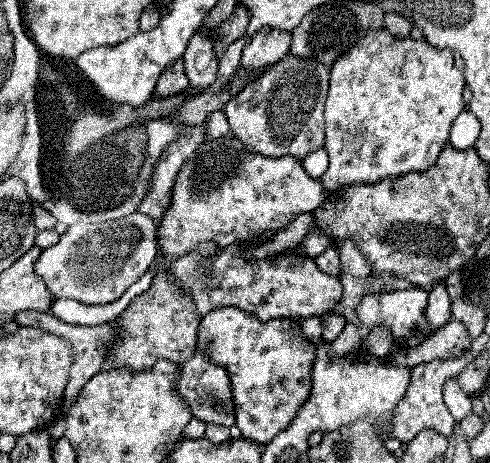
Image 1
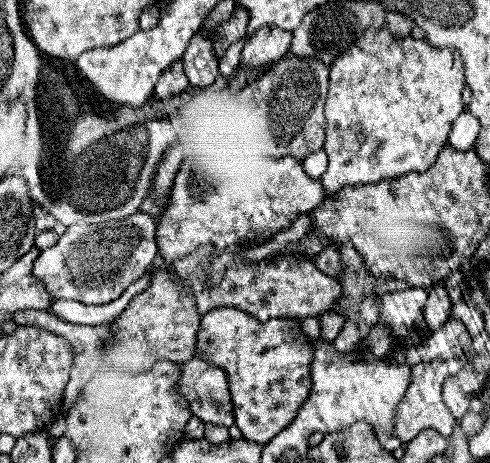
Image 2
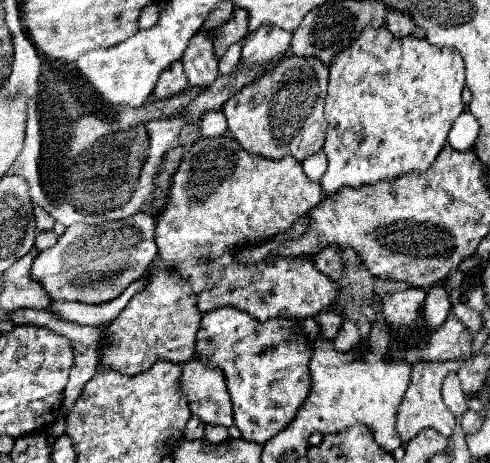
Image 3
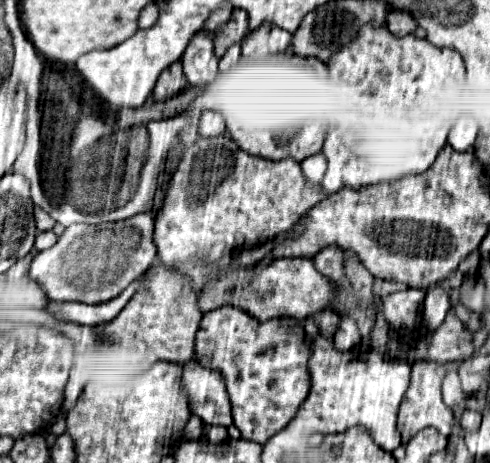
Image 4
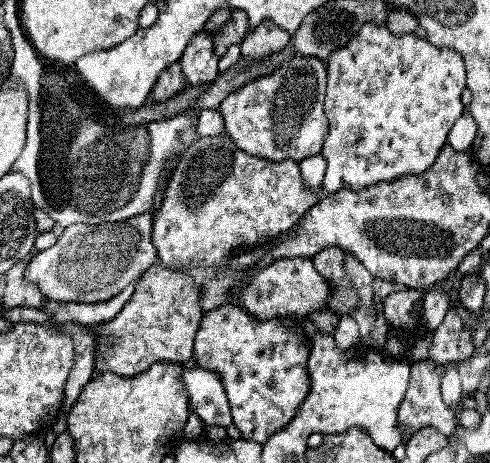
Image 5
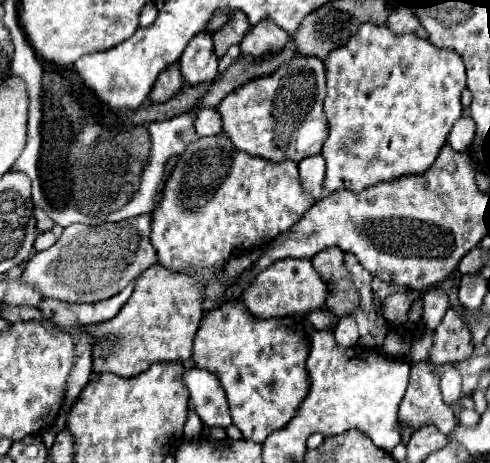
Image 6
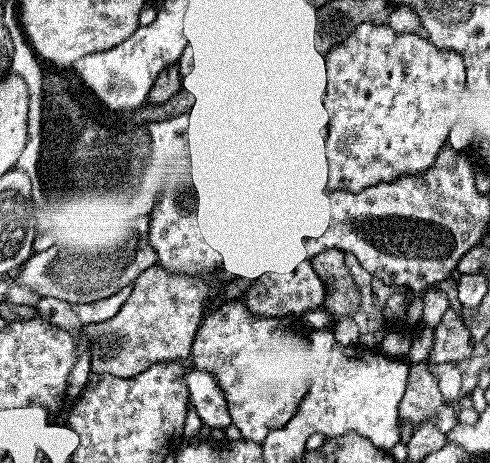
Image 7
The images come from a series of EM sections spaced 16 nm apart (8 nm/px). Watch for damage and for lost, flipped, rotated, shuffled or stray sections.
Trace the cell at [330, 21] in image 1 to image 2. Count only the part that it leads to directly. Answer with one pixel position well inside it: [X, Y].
[326, 32]

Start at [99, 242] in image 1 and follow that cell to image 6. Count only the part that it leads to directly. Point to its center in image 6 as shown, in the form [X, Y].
[89, 264]

